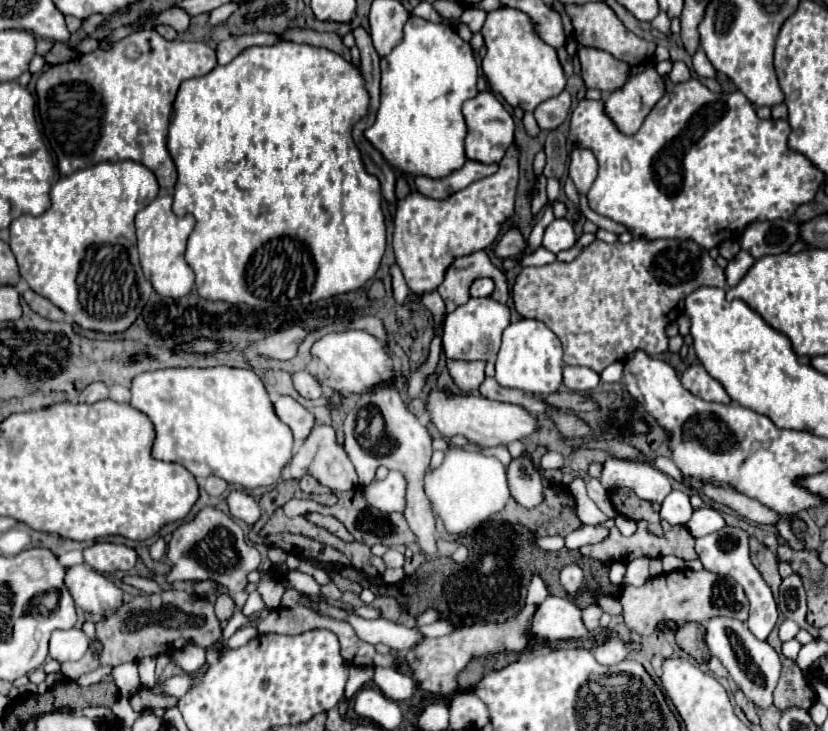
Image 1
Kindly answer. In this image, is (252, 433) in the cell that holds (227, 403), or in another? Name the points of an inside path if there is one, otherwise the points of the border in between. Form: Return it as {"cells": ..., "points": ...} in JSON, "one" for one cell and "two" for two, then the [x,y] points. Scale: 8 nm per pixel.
{"cells":"one","points":[[247,413]]}

